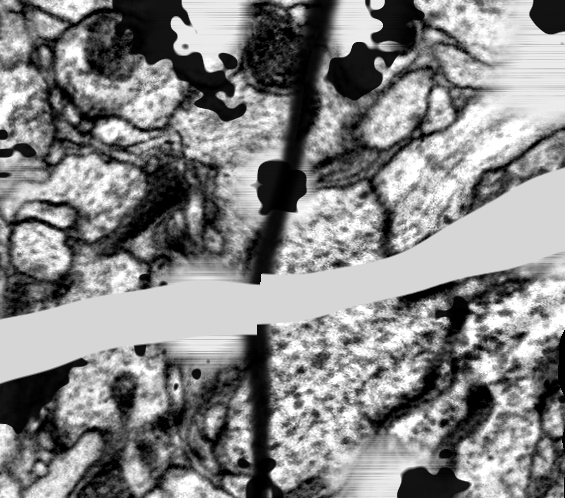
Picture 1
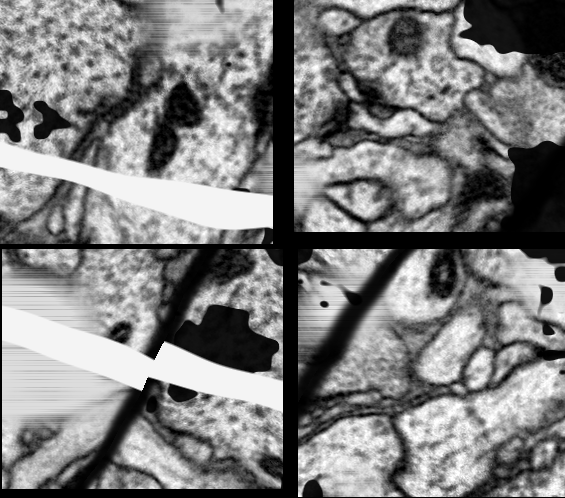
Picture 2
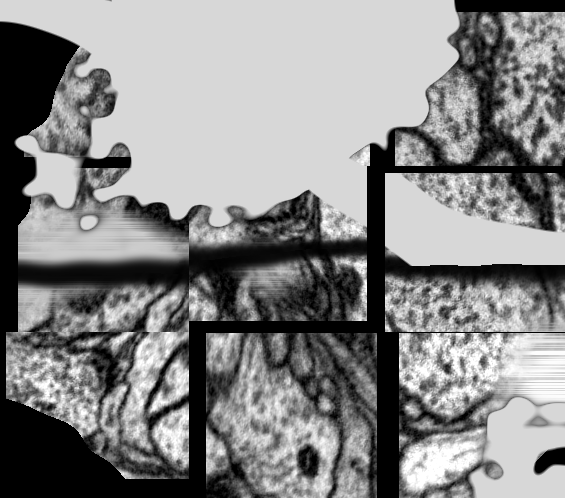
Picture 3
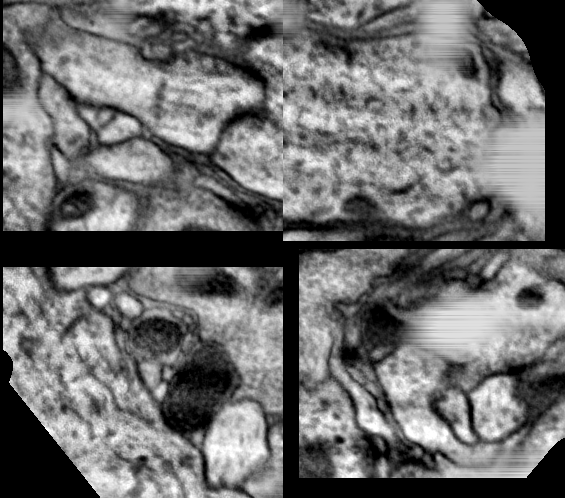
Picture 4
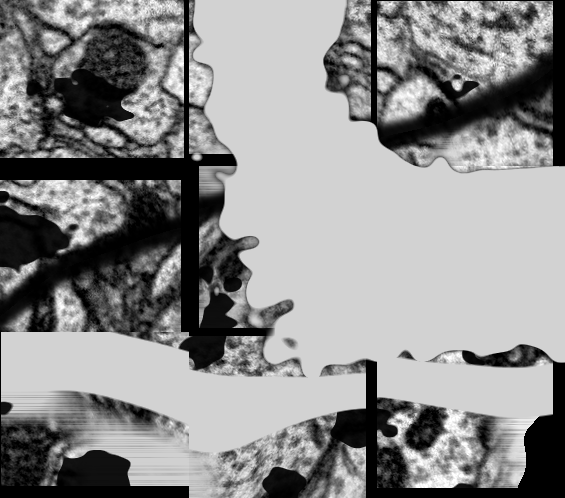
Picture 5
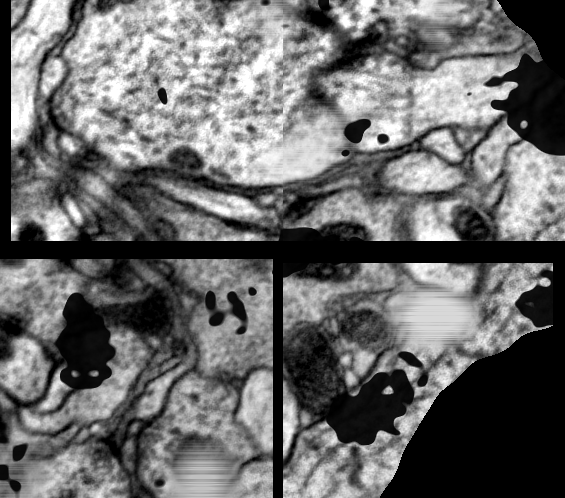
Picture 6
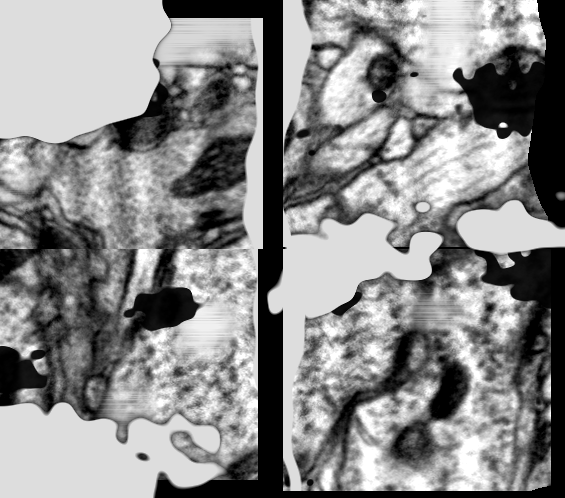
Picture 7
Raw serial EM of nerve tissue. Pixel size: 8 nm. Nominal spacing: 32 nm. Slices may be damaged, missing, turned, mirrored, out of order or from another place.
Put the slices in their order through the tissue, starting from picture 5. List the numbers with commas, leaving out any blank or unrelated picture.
5, 7, 1, 6, 4, 3, 2

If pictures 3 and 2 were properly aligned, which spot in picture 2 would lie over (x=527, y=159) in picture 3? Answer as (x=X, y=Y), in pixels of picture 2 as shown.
(x=161, y=48)

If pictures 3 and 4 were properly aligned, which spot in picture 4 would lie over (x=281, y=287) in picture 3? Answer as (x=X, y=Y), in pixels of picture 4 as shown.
(x=400, y=273)

